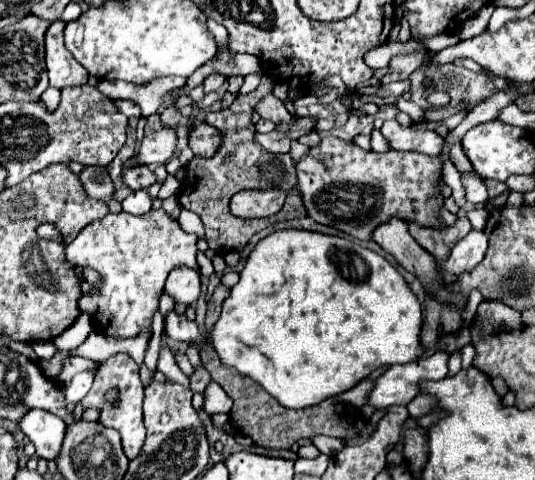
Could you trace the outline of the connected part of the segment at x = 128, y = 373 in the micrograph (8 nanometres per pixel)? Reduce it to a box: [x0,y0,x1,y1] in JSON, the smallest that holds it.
[79,354,145,460]

